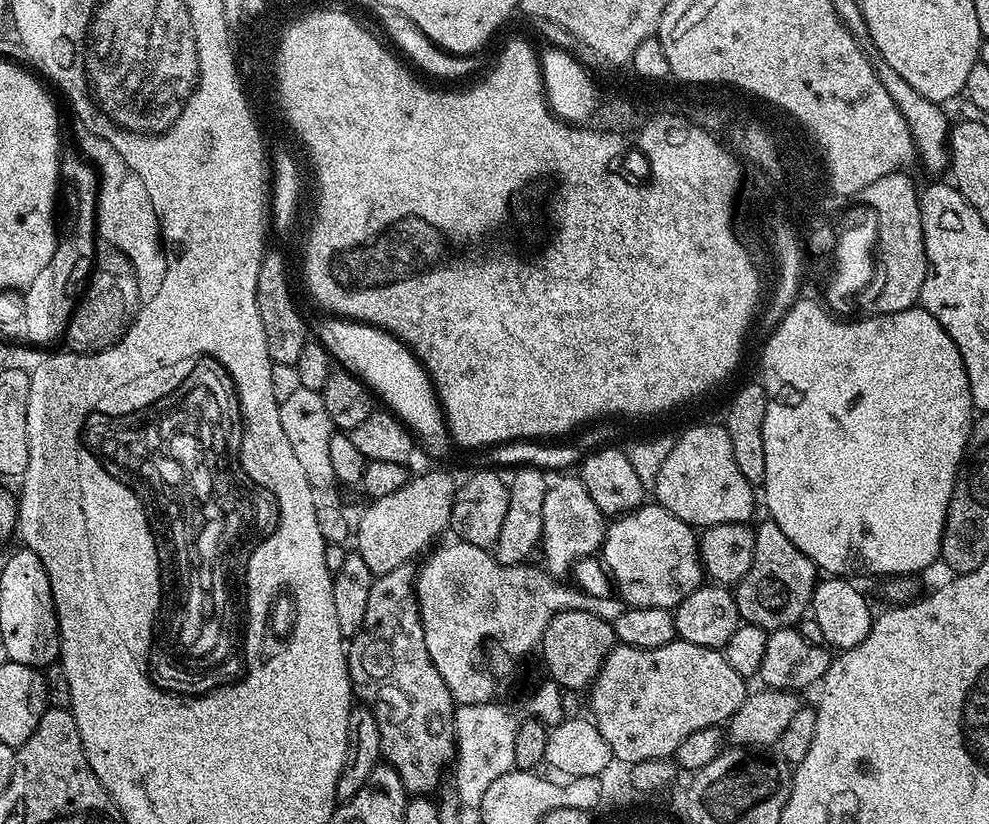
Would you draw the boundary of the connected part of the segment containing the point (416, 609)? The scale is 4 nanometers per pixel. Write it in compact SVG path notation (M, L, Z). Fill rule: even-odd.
M411 563L398 566L394 570L390 570L390 574L378 576L373 579L370 586L370 602L366 605L366 618L364 626L360 629L357 636L351 637L350 643L347 645L348 654L348 673L352 679L352 691L355 699L361 705L368 707L374 714L374 718L378 722L378 738L380 739L380 754L383 763L389 764L394 770L398 770L398 778L402 778L405 793L412 796L428 796L435 793L439 789L442 781L445 779L444 771L449 771L450 765L456 758L456 736L455 736L455 712L457 703L453 700L450 690L446 686L446 682L442 680L442 674L438 674L438 666L432 664L430 658L430 650L426 650L426 638L422 630L422 622L420 621L420 607L416 601L416 573L417 569Z

